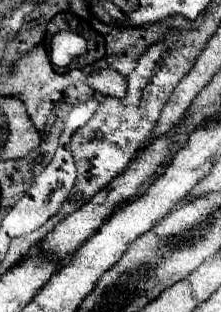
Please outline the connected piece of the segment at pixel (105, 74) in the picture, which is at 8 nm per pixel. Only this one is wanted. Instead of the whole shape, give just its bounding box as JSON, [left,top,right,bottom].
[87,68,125,98]

